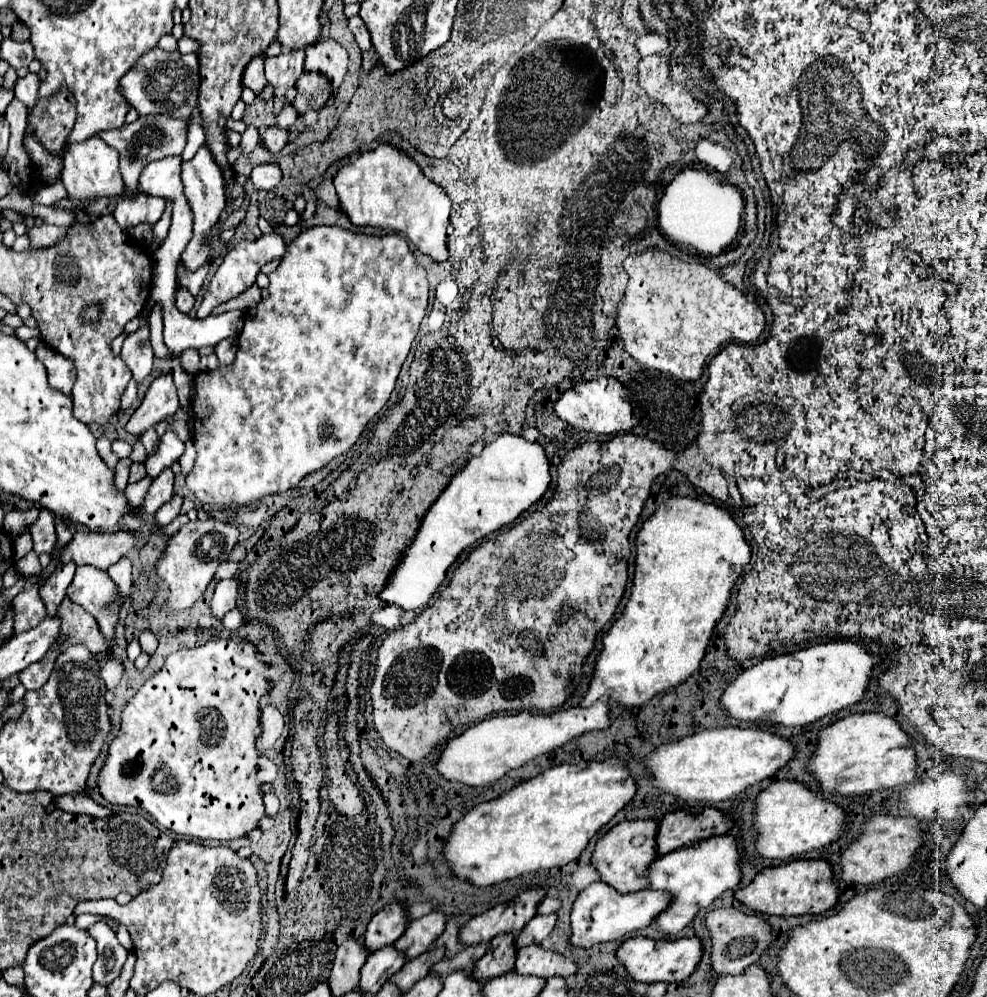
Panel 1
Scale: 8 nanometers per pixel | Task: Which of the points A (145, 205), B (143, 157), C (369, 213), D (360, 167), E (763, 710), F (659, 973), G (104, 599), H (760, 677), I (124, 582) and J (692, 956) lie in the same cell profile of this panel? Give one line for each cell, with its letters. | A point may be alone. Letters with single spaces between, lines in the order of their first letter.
A
B
C D
E H
F J
G
I

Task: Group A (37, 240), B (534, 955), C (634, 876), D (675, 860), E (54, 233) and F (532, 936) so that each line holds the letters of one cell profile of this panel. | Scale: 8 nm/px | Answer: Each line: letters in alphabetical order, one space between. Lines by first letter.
A E
B
C
D
F

